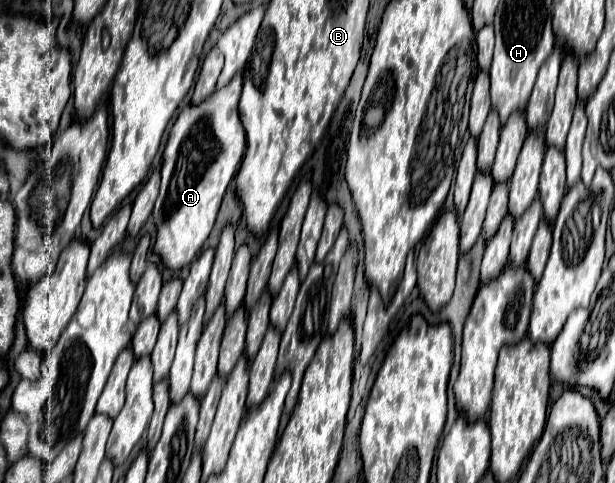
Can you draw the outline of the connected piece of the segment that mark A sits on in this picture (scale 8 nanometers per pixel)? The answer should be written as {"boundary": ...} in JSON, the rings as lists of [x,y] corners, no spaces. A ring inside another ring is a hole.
{"boundary":[[[236,74],[228,86],[222,90],[216,90],[210,98],[206,98],[198,106],[186,106],[168,136],[168,144],[164,148],[164,162],[162,162],[162,186],[160,194],[152,212],[154,224],[156,224],[156,242],[154,242],[154,254],[158,254],[164,264],[170,270],[182,270],[188,266],[196,254],[200,252],[202,244],[212,232],[212,226],[216,222],[216,214],[222,202],[222,196],[238,170],[238,164],[242,160],[244,148],[246,148],[246,132],[238,116],[238,100],[242,90],[242,74]]]}

